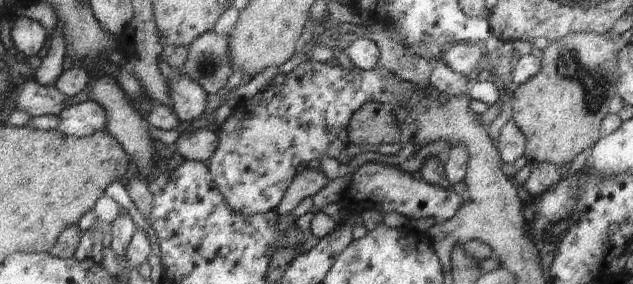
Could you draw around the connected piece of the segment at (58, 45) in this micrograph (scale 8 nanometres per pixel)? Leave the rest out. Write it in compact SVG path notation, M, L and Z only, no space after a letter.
M59 23L59 28L51 32L50 49L33 78L43 86L56 86L57 80L63 74L63 62L67 54L67 40L63 36L63 25Z

